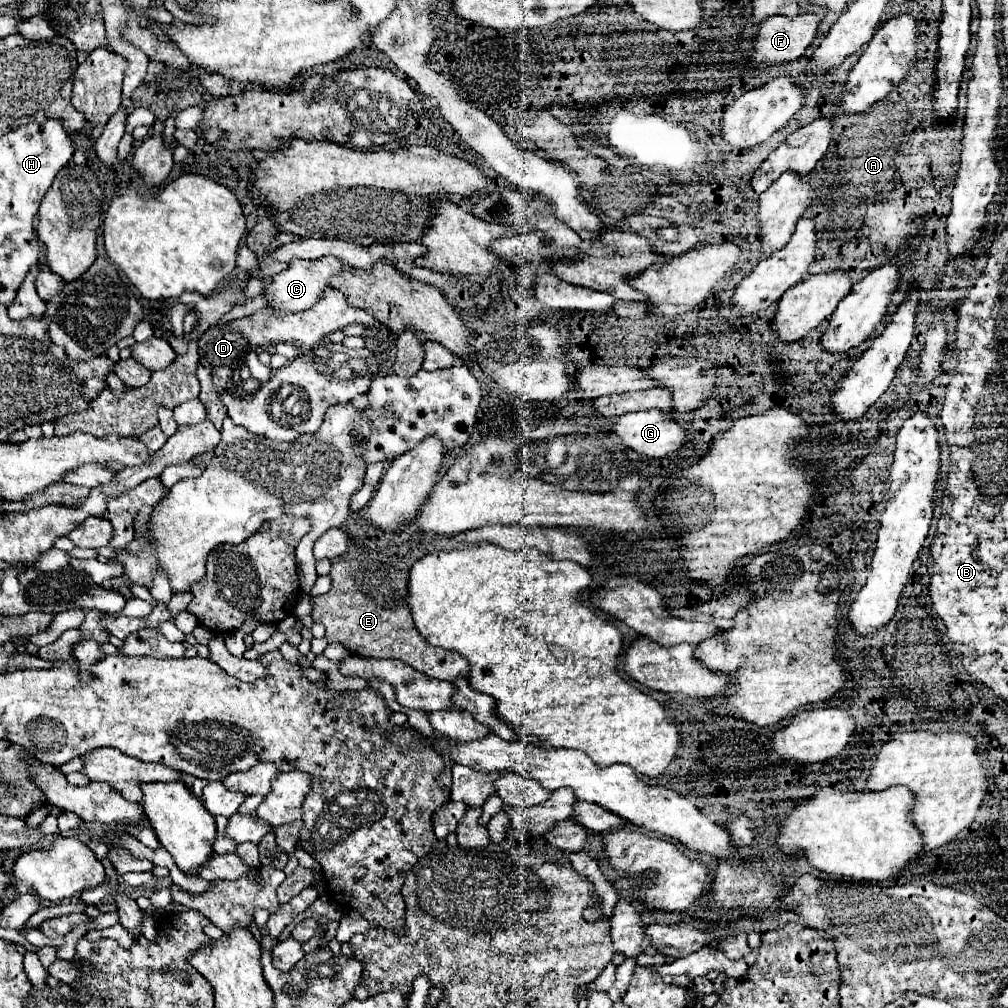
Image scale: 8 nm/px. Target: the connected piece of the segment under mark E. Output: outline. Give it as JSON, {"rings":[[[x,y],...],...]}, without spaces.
{"rings":[[[336,560],[330,568],[332,588],[322,596],[312,596],[312,618],[324,624],[328,644],[338,642],[350,654],[366,658],[394,658],[410,664],[426,676],[454,680],[468,676],[468,662],[454,652],[434,648],[418,634],[408,610],[408,572],[374,560]]]}

